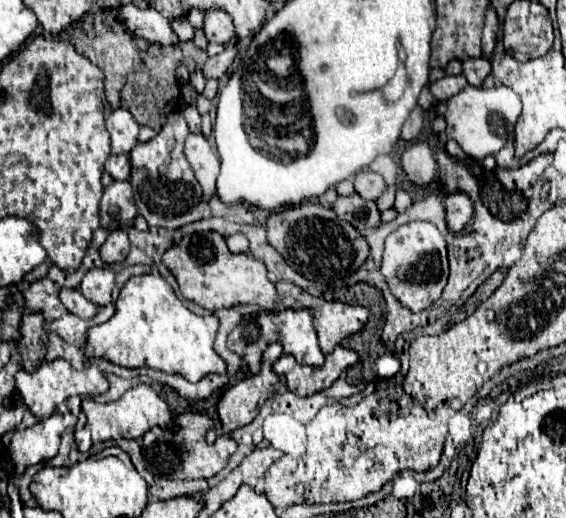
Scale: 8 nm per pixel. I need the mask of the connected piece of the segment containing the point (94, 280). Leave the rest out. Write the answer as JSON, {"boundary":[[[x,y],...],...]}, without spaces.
{"boundary":[[[106,266],[92,268],[90,272],[86,272],[80,284],[80,292],[96,306],[106,306],[112,302],[110,298],[112,288],[114,288],[114,270]]]}

